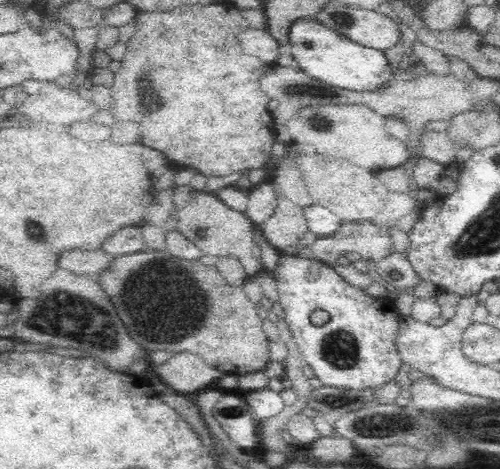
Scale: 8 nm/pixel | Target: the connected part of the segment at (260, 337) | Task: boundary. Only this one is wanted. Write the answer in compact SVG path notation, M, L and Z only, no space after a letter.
M145 250L127 253L118 257L114 266L110 266L99 276L100 283L110 296L116 300L118 315L126 322L130 336L138 341L147 352L167 350L175 354L182 351L199 354L210 366L228 375L242 375L263 371L274 343L264 331L264 320L260 320L256 304L244 292L244 284L234 285L228 281L222 270L206 266L199 259L186 260L167 251Z

